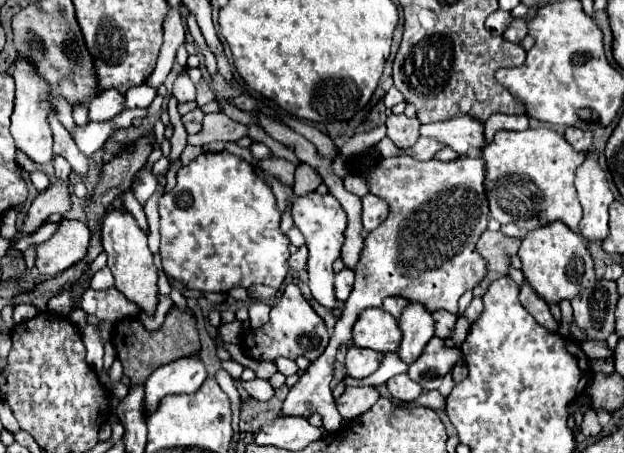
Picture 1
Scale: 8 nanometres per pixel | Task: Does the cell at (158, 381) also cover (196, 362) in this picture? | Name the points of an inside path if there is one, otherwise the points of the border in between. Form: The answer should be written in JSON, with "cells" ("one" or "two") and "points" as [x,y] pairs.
{"cells":"one","points":[[165,381]]}

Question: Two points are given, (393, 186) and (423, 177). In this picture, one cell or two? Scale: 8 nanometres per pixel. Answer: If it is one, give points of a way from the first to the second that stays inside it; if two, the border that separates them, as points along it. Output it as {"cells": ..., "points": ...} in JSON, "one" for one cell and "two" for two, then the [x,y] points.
{"cells":"one","points":[[411,192]]}

